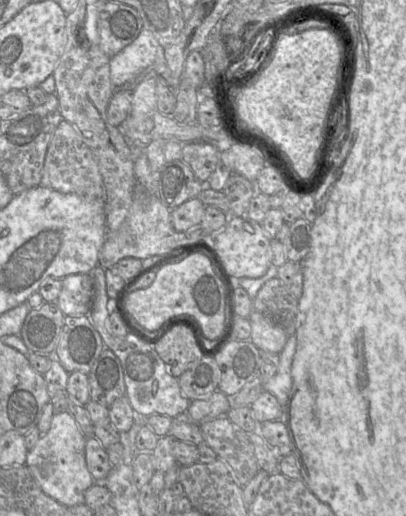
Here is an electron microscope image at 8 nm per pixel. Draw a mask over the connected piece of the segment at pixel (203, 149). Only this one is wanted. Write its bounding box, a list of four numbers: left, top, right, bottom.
[182,142,221,183]

